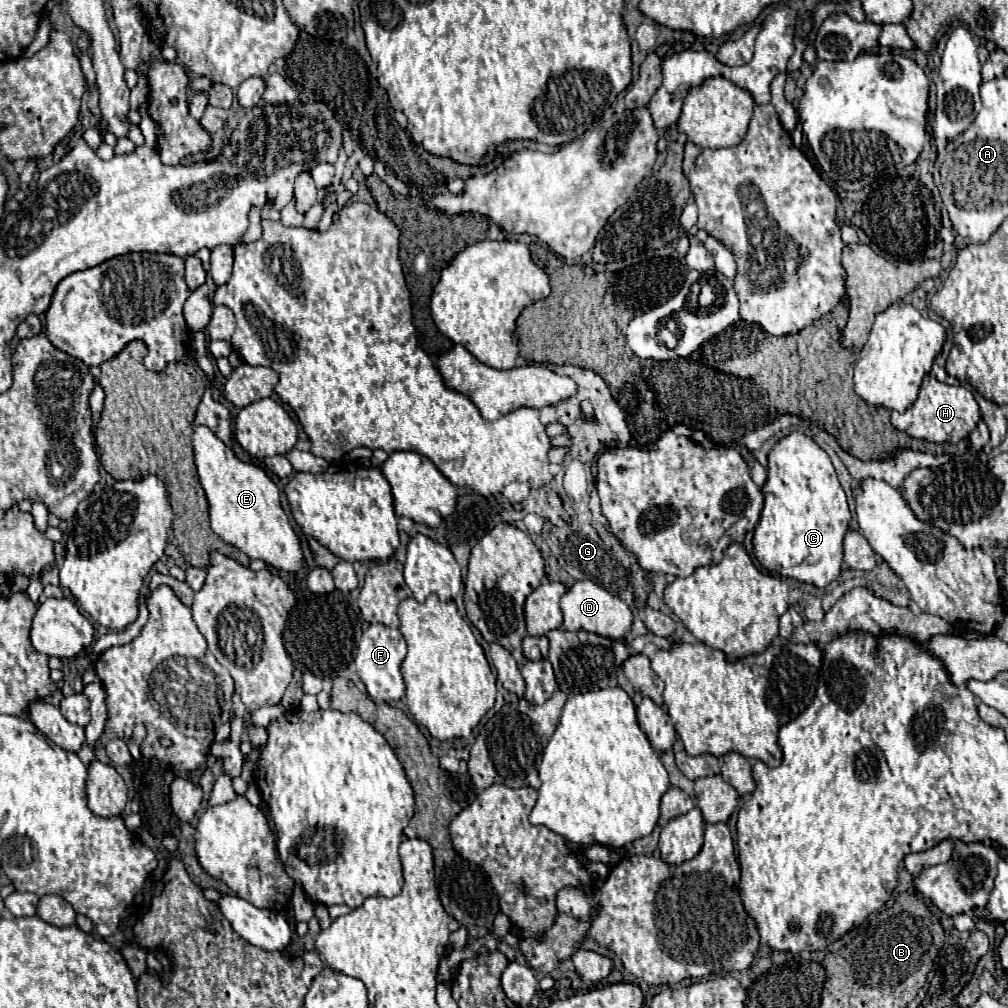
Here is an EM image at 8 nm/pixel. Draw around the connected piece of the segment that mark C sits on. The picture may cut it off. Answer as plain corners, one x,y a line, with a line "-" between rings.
791,432
771,448
767,456
767,480
761,492
765,496
765,504
761,510
759,526
755,528
755,536
753,536
755,558
759,560
759,564
771,574
789,576
799,582
825,588
841,572
843,536
851,520
847,498
837,480
831,458
803,432

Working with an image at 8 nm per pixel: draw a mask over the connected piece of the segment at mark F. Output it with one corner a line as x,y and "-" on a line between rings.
371,624
363,632
363,638
357,646
355,664
357,664
359,678
363,680
369,696
375,702
379,702
379,700
395,702
395,700
401,700
405,696
405,682
401,676
401,662
405,660
405,654
407,654
407,646
405,646
405,638
399,632
399,628
389,628
383,624

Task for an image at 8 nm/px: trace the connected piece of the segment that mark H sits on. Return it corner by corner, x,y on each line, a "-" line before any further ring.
927,374
923,378
919,398
905,412
891,412
891,424
897,430
903,430
915,438
923,438
929,442
951,442
957,444
961,438
967,438
969,432
979,422
979,406
973,398
973,392
963,386
949,386
939,382
935,376

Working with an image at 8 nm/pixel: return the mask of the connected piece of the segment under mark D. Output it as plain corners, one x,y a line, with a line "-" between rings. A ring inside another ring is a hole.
579,580
575,582
569,592
561,598
561,610
563,610
563,628
565,630
585,630
593,632
611,640
623,640
625,634
631,630
633,624
633,614
631,608
617,596
609,594
601,586
597,586
591,580

